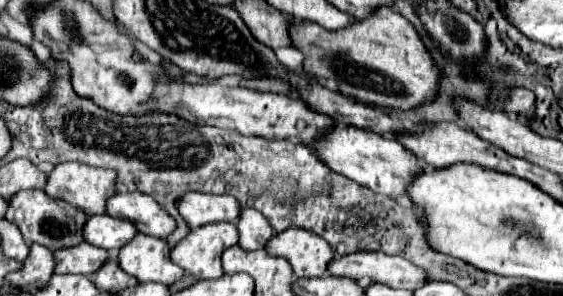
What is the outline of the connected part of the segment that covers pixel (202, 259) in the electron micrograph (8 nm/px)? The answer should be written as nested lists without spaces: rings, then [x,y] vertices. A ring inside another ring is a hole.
[[[209,224],[191,230],[191,234],[171,250],[171,258],[187,274],[199,280],[213,280],[225,274],[221,266],[221,254],[237,242],[239,230],[235,224]]]

